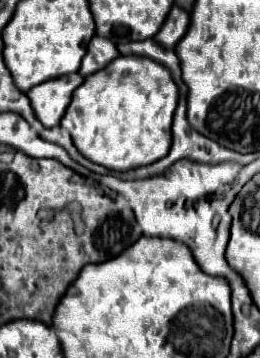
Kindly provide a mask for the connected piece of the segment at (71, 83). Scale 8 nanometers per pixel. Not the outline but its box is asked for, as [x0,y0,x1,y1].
[27,73,83,127]

